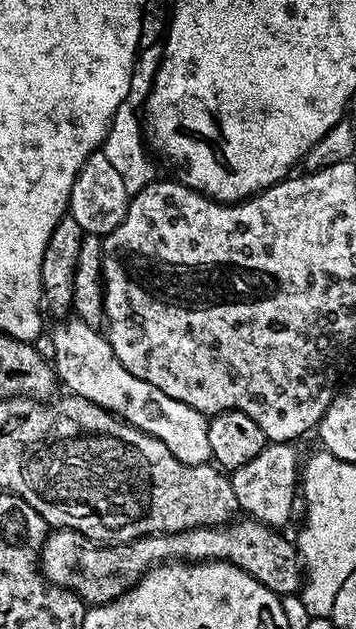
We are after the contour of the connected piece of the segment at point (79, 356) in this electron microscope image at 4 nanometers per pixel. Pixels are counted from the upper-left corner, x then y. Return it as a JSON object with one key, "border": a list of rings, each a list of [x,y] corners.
{"border":[[[68,319],[58,325],[52,333],[50,357],[59,384],[63,388],[65,385],[69,394],[90,399],[90,403],[98,403],[98,407],[121,417],[127,425],[133,425],[166,443],[166,447],[170,447],[170,455],[181,463],[206,465],[212,461],[210,427],[205,414],[178,399],[170,399],[170,395],[166,395],[166,391],[158,391],[154,383],[138,379],[138,375],[130,375],[130,371],[118,363],[107,338],[101,334],[99,337],[89,322]]]}

